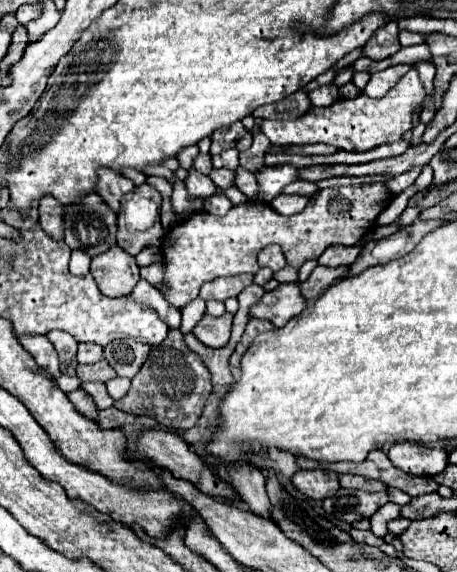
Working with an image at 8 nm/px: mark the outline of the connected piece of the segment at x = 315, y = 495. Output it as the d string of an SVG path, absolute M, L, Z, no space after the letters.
M299 470L293 476L293 484L313 500L325 500L339 490L339 478L329 470Z

